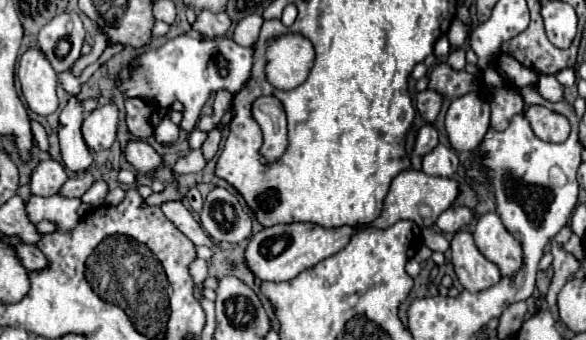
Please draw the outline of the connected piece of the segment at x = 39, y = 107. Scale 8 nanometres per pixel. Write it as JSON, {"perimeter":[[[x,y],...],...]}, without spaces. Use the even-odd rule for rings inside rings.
{"perimeter":[[[32,47],[22,53],[18,79],[22,85],[24,99],[34,113],[50,115],[56,111],[58,75],[50,65],[50,61],[46,61],[46,53],[42,53],[42,49]]]}

